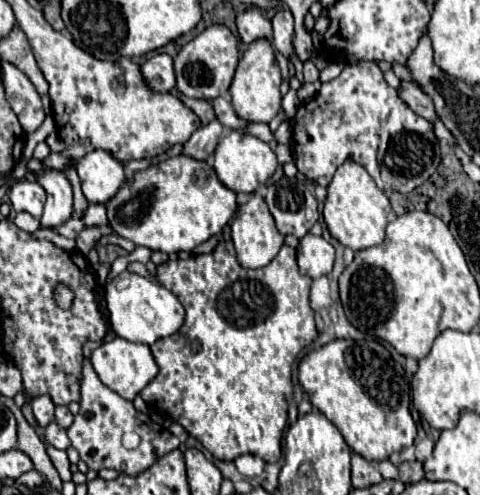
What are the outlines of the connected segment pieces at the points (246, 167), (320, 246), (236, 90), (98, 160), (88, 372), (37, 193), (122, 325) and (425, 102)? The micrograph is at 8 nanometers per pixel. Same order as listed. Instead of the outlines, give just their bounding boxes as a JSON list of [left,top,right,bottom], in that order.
[[214,130,278,194],[298,232,336,278],[230,38,282,122],[78,150,124,204],[68,358,180,476],[10,180,46,218],[106,272,186,344],[398,80,436,120]]

